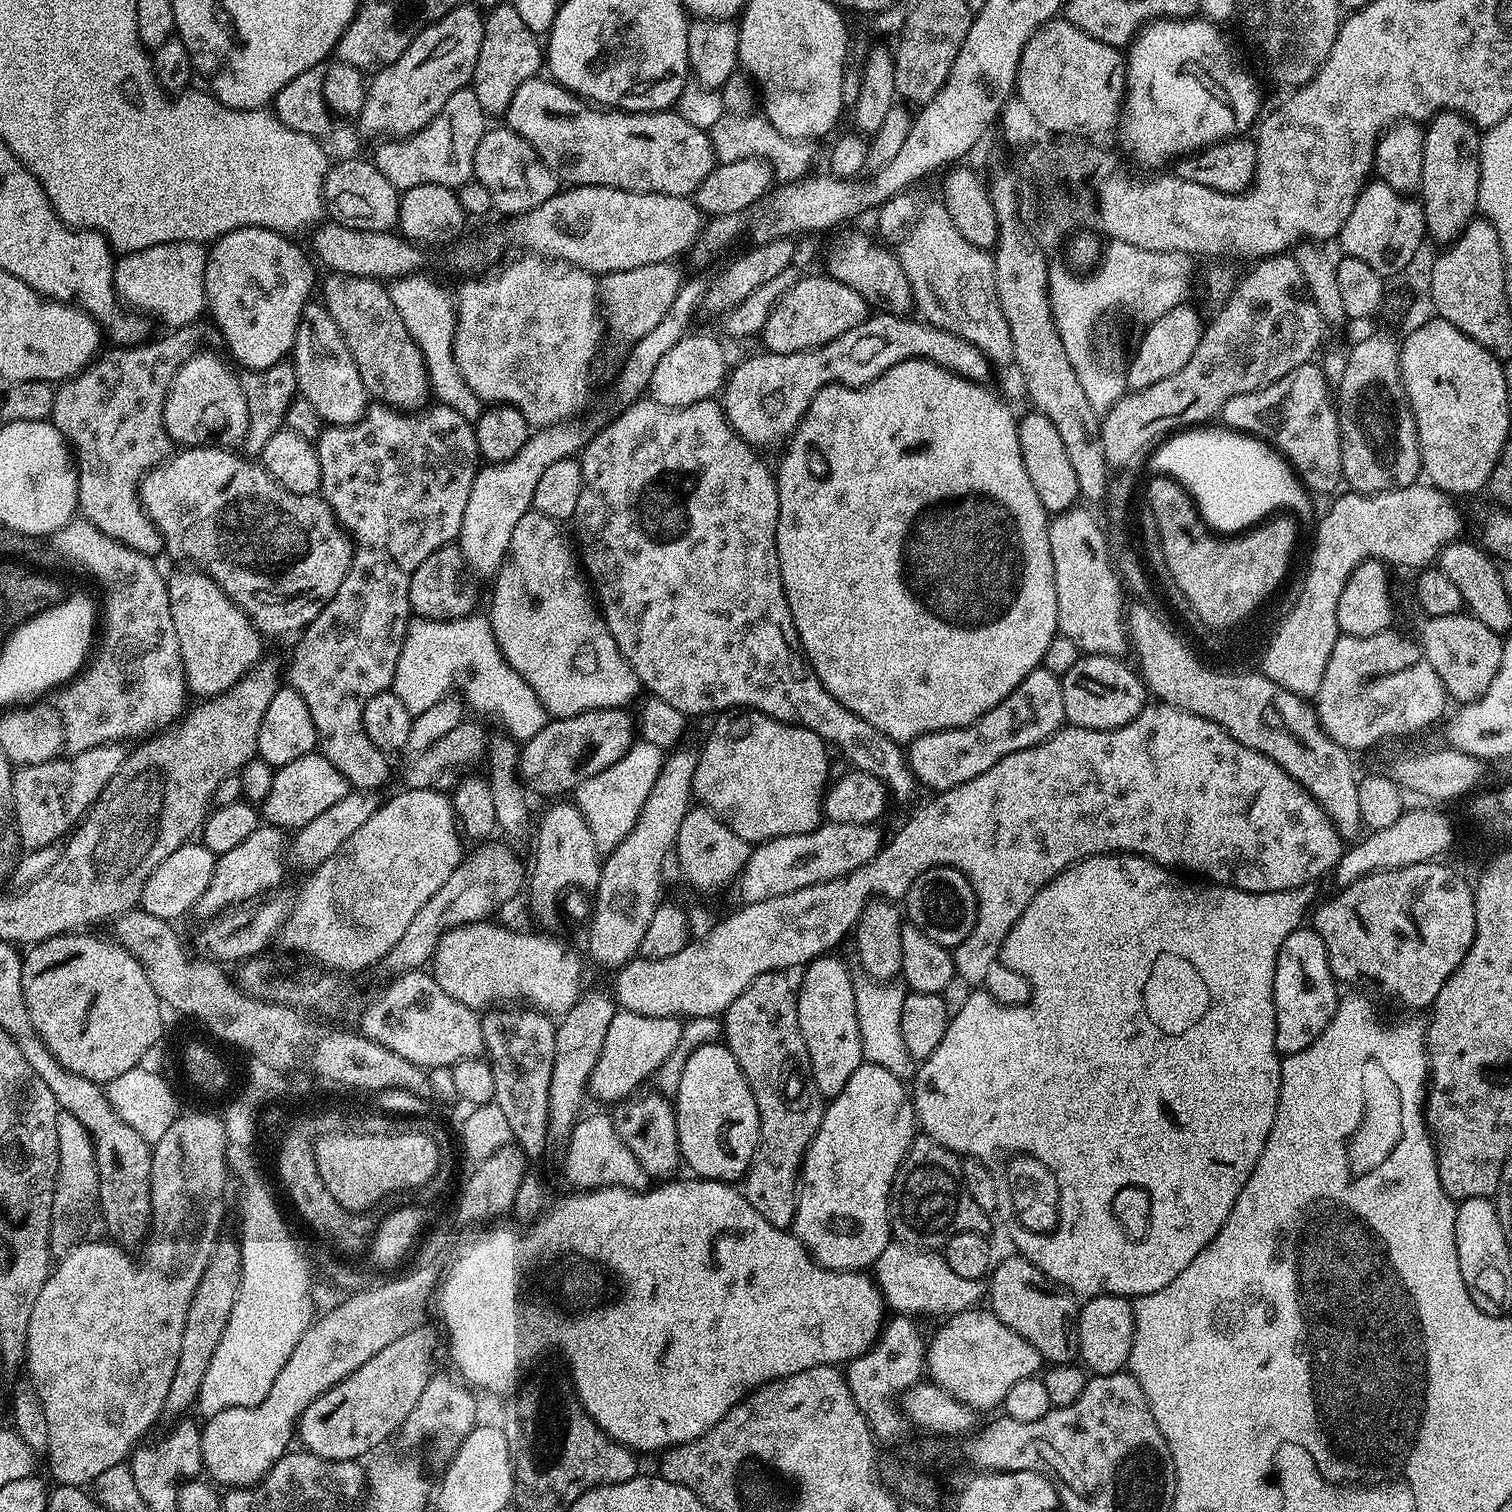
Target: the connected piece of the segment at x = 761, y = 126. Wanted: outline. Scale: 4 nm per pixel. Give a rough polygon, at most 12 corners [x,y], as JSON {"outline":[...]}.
{"outline":[[724,115],[710,130],[719,163],[764,160],[780,182],[809,175],[807,140],[768,117]]}

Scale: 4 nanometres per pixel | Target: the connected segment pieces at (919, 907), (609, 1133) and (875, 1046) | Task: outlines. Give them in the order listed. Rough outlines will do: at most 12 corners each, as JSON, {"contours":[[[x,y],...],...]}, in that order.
{"contours":[[[957,868],[910,886],[906,916],[943,948],[974,930],[974,886]],[[611,1115],[581,1118],[564,1172],[576,1190],[649,1187]],[[856,984],[865,1061],[899,1080],[918,1061],[902,1042],[905,989]]]}

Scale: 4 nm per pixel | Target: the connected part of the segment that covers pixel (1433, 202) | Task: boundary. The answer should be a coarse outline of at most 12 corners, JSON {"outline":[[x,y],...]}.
{"outline":[[1459,112],[1427,121],[1418,199],[1431,243],[1477,215],[1481,139]]}

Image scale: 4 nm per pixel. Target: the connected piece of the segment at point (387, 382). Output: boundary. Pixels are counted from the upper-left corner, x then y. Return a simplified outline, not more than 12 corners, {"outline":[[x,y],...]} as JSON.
{"outline":[[323,277],[324,308],[373,401],[430,400],[422,350],[388,288]]}

